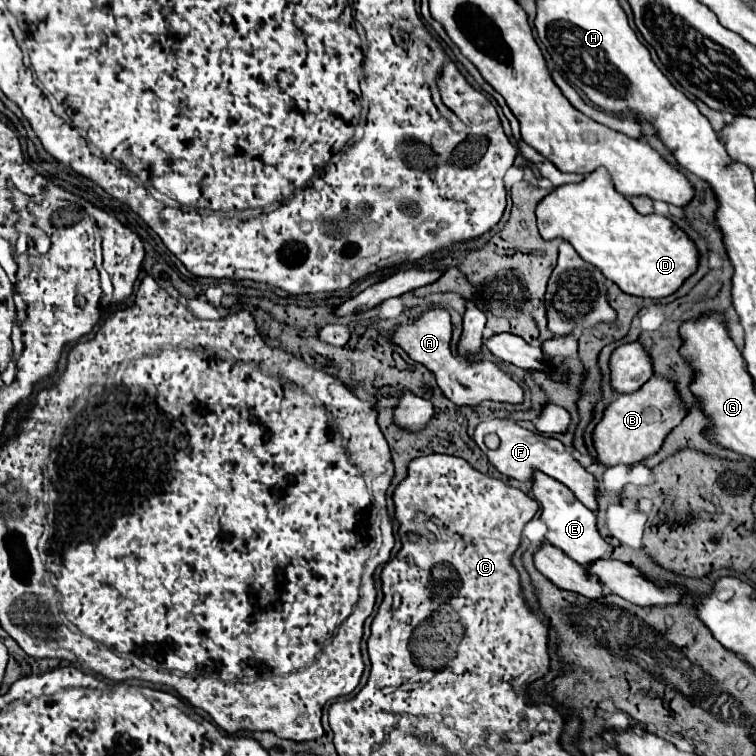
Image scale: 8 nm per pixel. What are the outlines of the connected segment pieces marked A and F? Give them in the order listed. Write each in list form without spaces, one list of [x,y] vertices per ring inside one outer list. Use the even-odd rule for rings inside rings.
[[[432,308],[432,310],[424,312],[416,322],[396,326],[394,330],[388,332],[388,338],[394,346],[402,348],[408,356],[412,356],[414,362],[418,362],[426,370],[430,370],[434,374],[436,384],[442,390],[442,394],[456,406],[478,406],[486,400],[522,404],[522,400],[524,400],[524,392],[522,392],[520,384],[514,382],[506,372],[502,372],[494,362],[490,362],[490,360],[472,362],[468,358],[452,354],[452,350],[450,350],[452,322],[450,322],[448,310],[444,310],[444,308]]]
[[[504,418],[504,420],[486,420],[482,422],[478,428],[476,428],[476,434],[474,434],[474,440],[476,444],[480,446],[480,450],[488,456],[488,460],[496,466],[498,472],[502,472],[504,476],[508,478],[514,478],[514,480],[520,480],[520,482],[528,482],[532,484],[534,480],[534,472],[542,472],[558,482],[562,482],[564,486],[568,486],[572,490],[572,494],[592,512],[598,510],[598,486],[596,486],[596,478],[592,474],[588,474],[580,464],[578,460],[574,460],[574,456],[568,452],[568,448],[558,442],[556,438],[548,438],[544,434],[536,434],[536,432],[530,432],[522,426],[518,426],[514,420],[510,418]],[[486,434],[498,434],[500,436],[500,448],[496,450],[488,450],[484,446],[484,436]]]

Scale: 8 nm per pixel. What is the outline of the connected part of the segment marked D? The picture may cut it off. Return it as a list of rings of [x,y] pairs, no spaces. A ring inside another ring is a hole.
[[[596,170],[588,174],[580,184],[564,184],[554,188],[536,208],[538,230],[544,240],[562,238],[574,246],[574,250],[588,264],[596,266],[608,280],[618,284],[618,288],[626,294],[640,298],[666,298],[674,294],[686,278],[690,278],[698,268],[698,248],[688,238],[688,234],[678,228],[672,220],[652,214],[642,216],[634,210],[634,206],[614,190],[610,176],[606,170]]]

